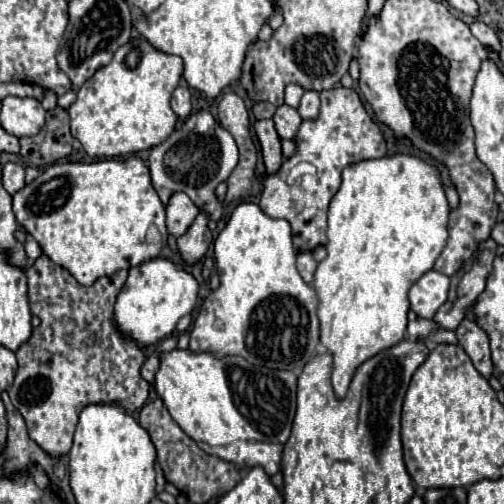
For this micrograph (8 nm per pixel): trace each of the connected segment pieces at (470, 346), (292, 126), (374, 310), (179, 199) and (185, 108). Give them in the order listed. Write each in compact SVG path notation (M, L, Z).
M463 320L459 328L455 330L459 344L475 364L475 368L489 378L493 372L493 362L491 362L491 350L489 350L489 338L487 334L473 322L473 320Z
M283 104L283 106L277 108L277 112L273 116L273 122L275 122L275 130L281 138L293 140L293 134L297 132L297 126L301 124L301 116L297 114L295 108Z
M393 154L393 156L383 156L383 158L371 158L371 160L359 160L353 162L349 166L345 166L343 170L343 184L339 188L339 192L335 194L331 206L329 206L329 224L327 224L327 256L319 262L317 272L315 272L315 292L319 296L319 320L321 320L321 342L327 348L327 352L333 354L333 390L339 398L345 396L349 382L355 374L355 370L371 356L379 354L381 350L395 346L399 340L403 340L405 336L405 328L407 328L407 312L409 312L409 300L407 300L407 292L409 286L413 286L413 282L417 282L417 278L421 278L421 274L429 272L435 264L435 260L439 258L441 250L445 248L447 242L447 220L449 220L449 204L447 204L447 196L445 196L445 188L443 182L439 178L439 170L433 164L427 164L425 160L411 156L411 154Z
M175 192L169 198L167 204L167 228L169 234L181 236L187 232L187 228L193 224L195 216L199 214L199 208L191 202L191 198L185 192Z
M179 86L179 88L173 92L171 108L173 108L173 112L175 112L179 118L187 118L187 116L191 114L191 92L189 92L189 88Z

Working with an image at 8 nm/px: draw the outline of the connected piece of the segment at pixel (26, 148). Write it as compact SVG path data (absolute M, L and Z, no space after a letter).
M55 106L47 112L47 122L35 136L23 136L21 156L35 166L49 166L71 154L73 136L69 132L69 116L63 108Z

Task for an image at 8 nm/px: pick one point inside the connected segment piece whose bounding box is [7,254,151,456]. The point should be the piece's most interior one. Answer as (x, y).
(76, 355)

